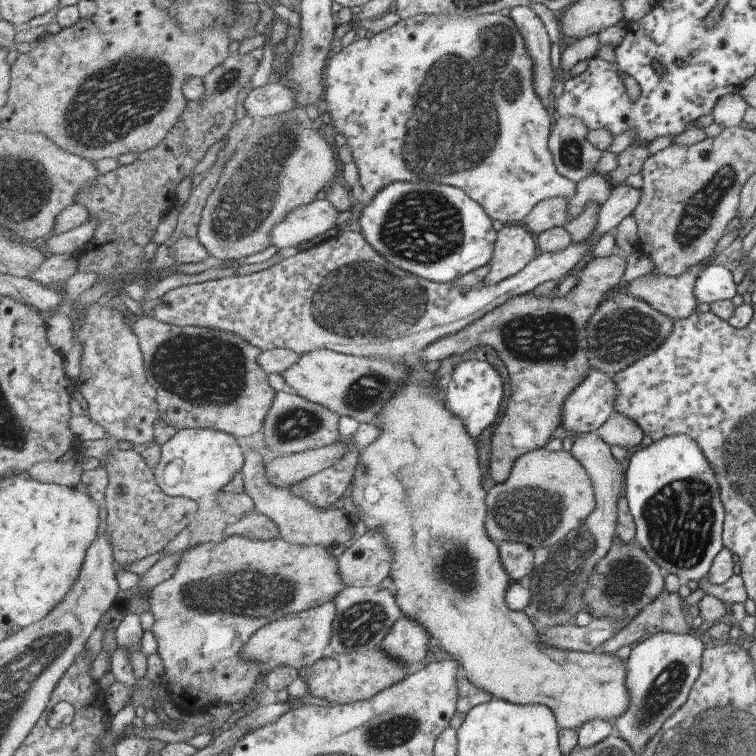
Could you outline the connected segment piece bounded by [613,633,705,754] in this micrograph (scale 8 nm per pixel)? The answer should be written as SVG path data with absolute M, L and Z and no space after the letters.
M658 633L631 648L628 664L628 686L632 694L632 703L624 715L614 720L615 733L625 740L636 754L642 754L650 740L658 734L662 725L671 717L689 697L692 685L701 671L704 644L690 633Z

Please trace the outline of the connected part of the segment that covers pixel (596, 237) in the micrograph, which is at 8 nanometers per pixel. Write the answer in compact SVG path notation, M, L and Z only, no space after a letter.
M627 183L612 188L609 198L600 206L599 223L592 236L592 245L595 246L606 234L611 236L614 233L618 224L632 214L641 199L641 194L642 189L634 188Z

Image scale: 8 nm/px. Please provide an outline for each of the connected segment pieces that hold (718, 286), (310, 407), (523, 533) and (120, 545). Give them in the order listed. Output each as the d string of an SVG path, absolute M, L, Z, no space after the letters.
M712 264L706 267L694 283L693 293L699 304L712 304L732 300L737 293L732 270L725 265Z
M291 389L280 391L277 394L273 410L264 426L265 440L269 450L276 456L303 453L312 449L321 449L328 445L334 445L341 440L340 417L330 407L312 402L304 398L300 393Z
M542 447L522 455L517 460L508 481L497 483L490 489L488 498L490 514L489 533L498 544L506 541L526 543L532 548L546 547L548 550L560 544L571 532L583 528L584 520L596 510L596 490L585 465L572 452L552 451Z
M115 447L106 457L105 468L109 480L103 501L107 523L105 536L113 539L115 557L120 565L132 564L162 552L198 518L200 504L169 495L156 480L156 474L146 464L144 456L132 447Z

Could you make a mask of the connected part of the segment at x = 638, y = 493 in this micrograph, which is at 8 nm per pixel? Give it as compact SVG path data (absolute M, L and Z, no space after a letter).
M672 435L640 448L630 458L625 473L626 495L634 517L635 540L649 553L663 575L676 574L682 583L700 582L709 573L714 557L722 550L725 510L719 484L702 449L686 435Z

